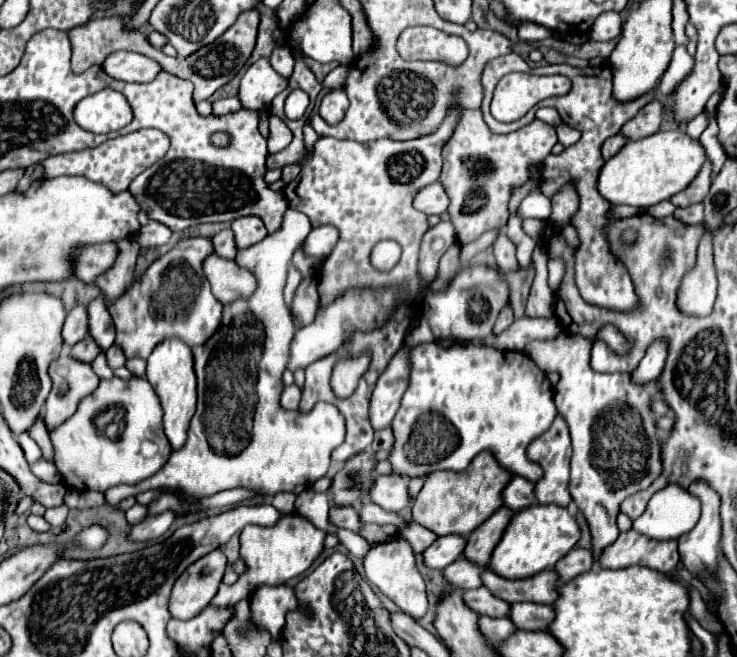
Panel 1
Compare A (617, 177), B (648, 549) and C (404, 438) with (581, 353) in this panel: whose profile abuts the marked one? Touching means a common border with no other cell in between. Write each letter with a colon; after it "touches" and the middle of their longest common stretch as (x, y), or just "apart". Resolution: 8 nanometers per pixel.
A: apart
B: touches (608, 547)
C: touches (535, 362)

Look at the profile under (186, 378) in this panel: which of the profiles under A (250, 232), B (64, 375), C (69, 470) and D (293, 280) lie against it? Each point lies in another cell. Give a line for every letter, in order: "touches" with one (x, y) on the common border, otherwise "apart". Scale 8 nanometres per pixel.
A: apart
B: apart
C: touches (162, 413)
D: apart

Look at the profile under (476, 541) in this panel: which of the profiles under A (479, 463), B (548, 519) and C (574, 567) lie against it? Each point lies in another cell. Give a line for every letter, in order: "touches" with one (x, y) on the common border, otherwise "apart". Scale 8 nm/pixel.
A: touches (485, 520)
B: touches (500, 539)
C: apart

